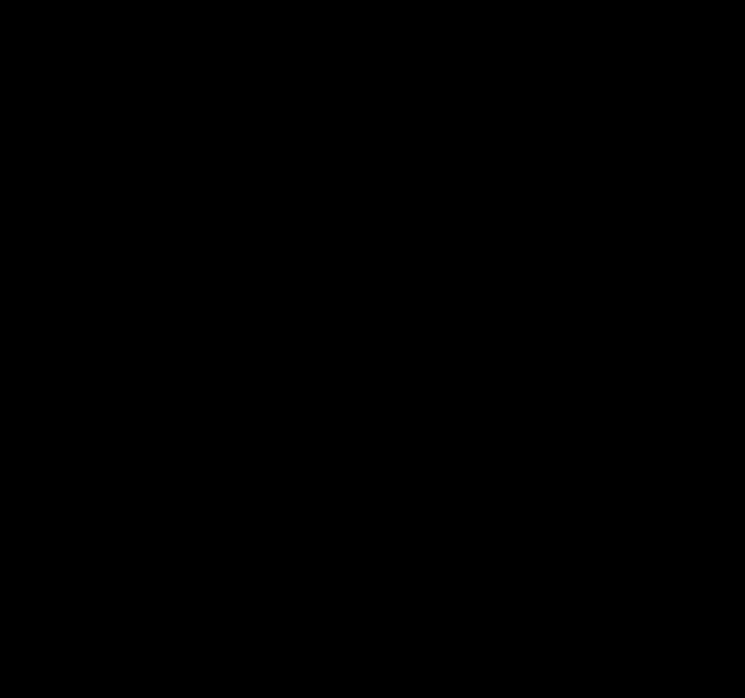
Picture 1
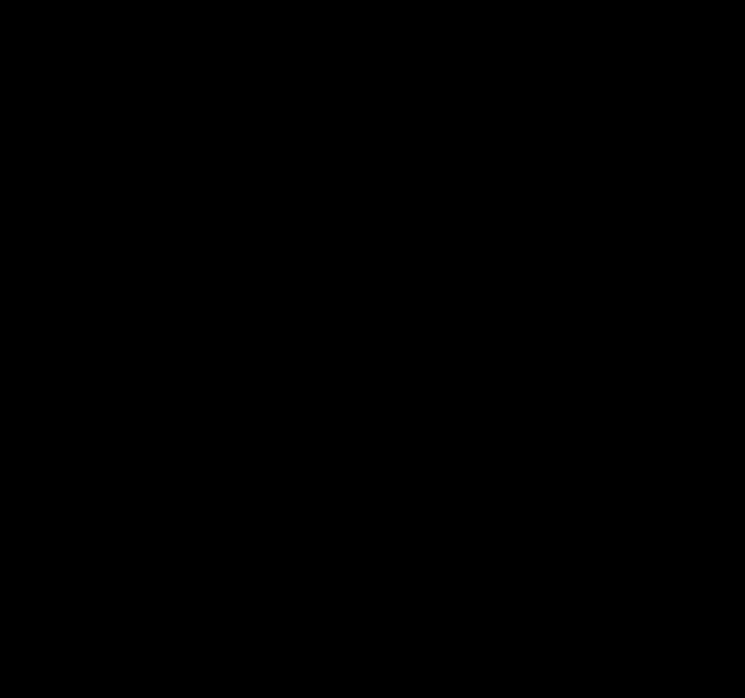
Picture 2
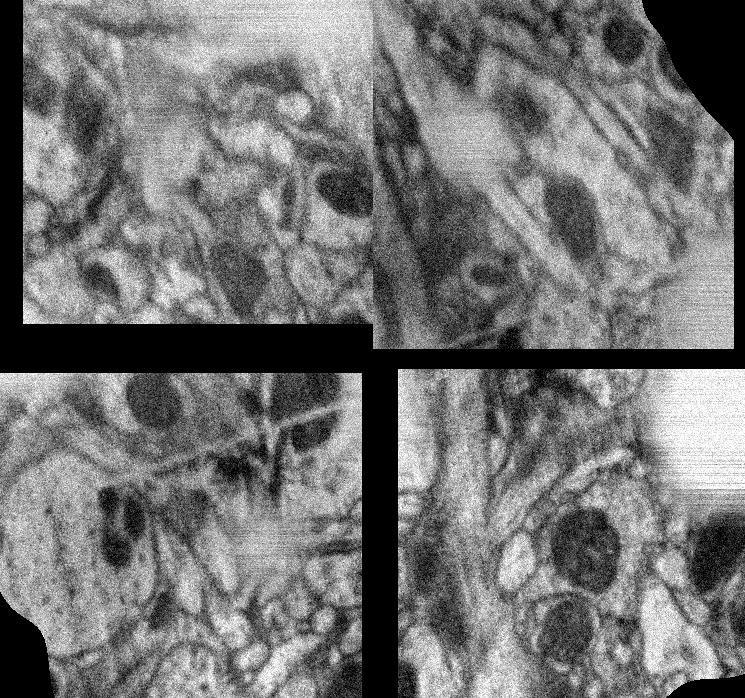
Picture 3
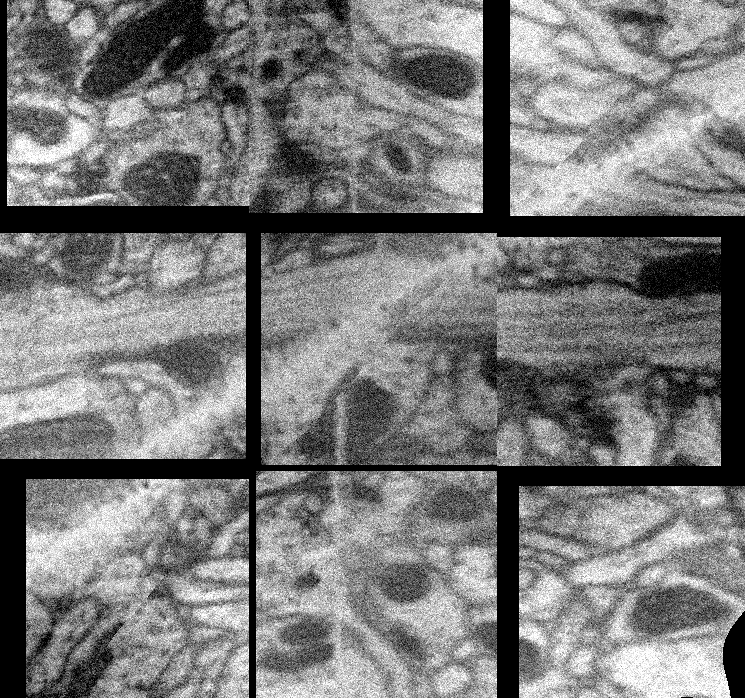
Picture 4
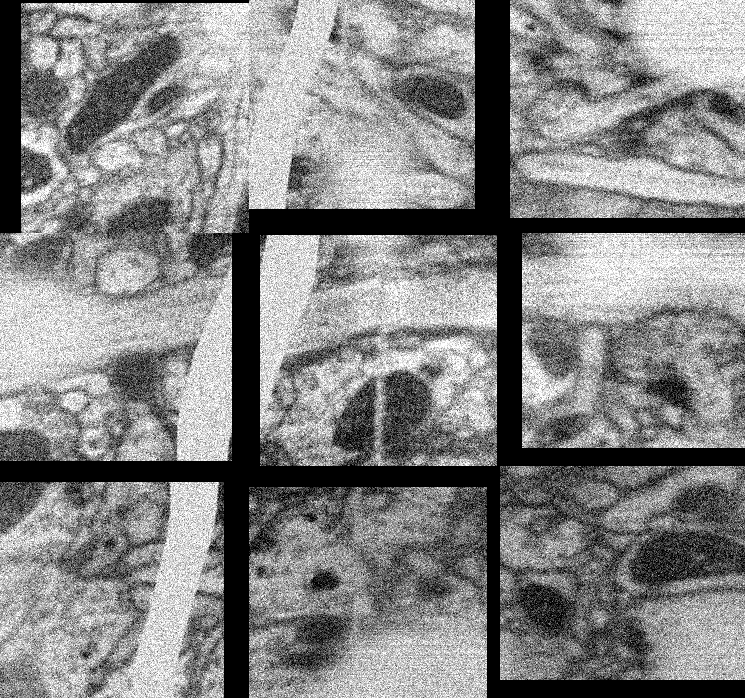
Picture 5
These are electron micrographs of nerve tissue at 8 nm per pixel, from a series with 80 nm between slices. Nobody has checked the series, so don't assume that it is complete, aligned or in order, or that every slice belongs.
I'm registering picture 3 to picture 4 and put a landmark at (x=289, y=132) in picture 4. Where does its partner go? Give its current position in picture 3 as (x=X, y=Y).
(x=596, y=394)

